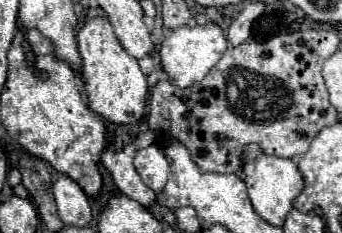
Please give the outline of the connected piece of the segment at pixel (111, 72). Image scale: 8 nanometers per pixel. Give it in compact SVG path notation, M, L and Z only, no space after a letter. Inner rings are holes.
M97 16L85 22L77 34L79 54L83 58L81 80L89 98L91 110L111 124L129 124L143 116L147 104L147 78L139 68L137 58L129 56L119 44L113 26L107 18Z

